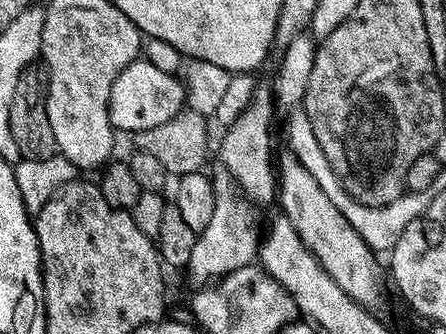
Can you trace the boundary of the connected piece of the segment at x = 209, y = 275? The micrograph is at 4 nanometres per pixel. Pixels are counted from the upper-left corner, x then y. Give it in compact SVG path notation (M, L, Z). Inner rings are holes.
M259 92L250 106L223 132L226 134L222 137L218 157L235 190L230 185L217 186L216 212L212 214L208 227L198 234L196 247L192 247L192 259L185 268L185 272L190 273L191 279L195 281L195 286L213 283L240 267L253 265L258 256L260 229L258 233L254 213L246 201L254 205L266 205L276 197L276 161L273 156L270 158L271 94L267 93Z

